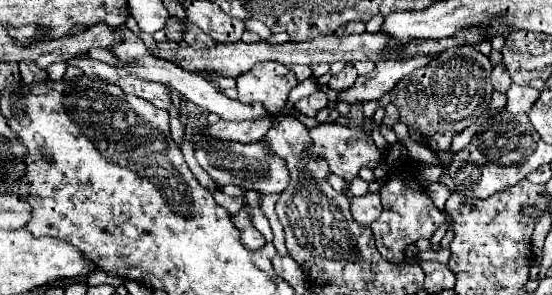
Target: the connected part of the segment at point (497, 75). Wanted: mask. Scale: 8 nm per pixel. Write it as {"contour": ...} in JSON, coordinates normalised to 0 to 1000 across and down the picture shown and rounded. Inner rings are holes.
{"contour":[[[906,214],[906,220],[895,220],[888,268],[891,268],[895,308],[902,308],[902,315],[917,315],[920,295],[928,288],[928,268],[924,268],[924,254],[920,254],[920,241],[913,234],[909,214]]]}

